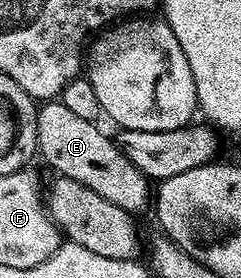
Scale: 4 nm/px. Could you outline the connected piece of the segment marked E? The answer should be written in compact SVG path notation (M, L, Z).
M49 99L37 110L37 153L54 170L54 174L75 179L101 195L111 204L121 207L132 215L139 215L151 205L151 181L144 177L121 153L112 136L100 133L85 117L73 109L60 105L60 100Z

